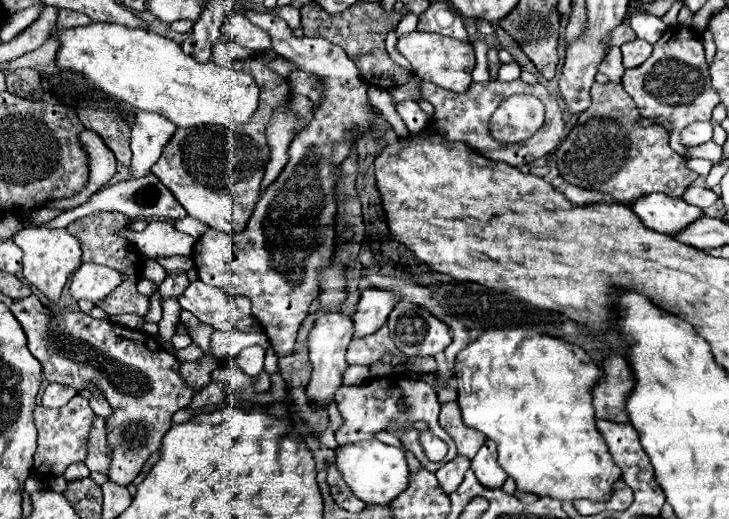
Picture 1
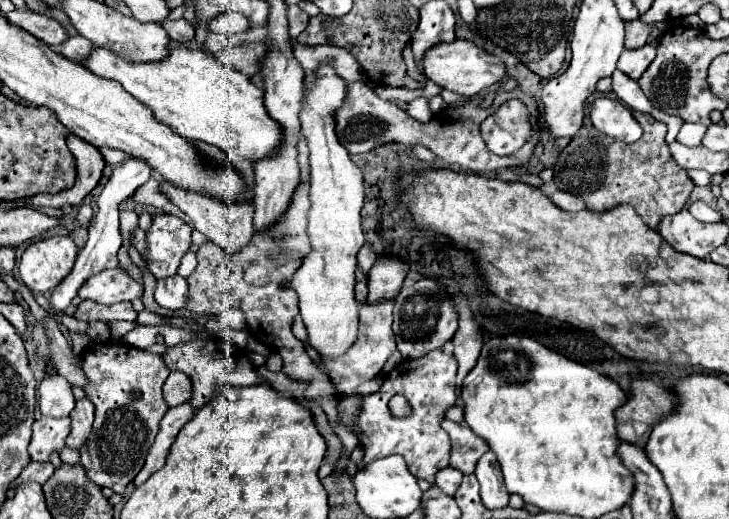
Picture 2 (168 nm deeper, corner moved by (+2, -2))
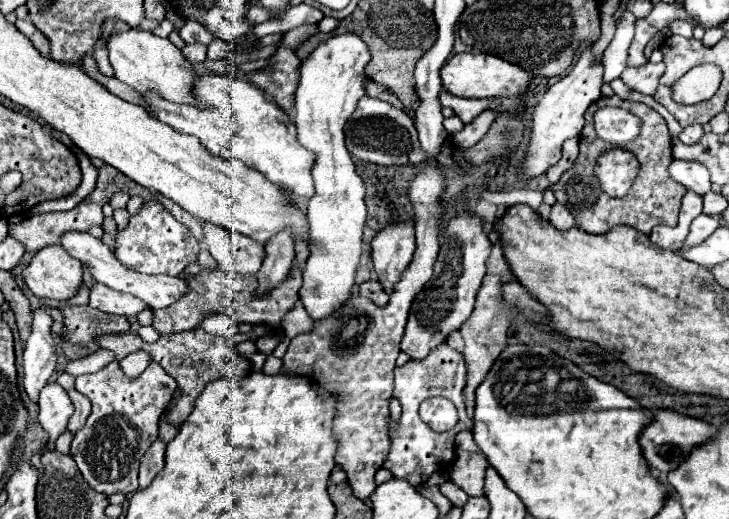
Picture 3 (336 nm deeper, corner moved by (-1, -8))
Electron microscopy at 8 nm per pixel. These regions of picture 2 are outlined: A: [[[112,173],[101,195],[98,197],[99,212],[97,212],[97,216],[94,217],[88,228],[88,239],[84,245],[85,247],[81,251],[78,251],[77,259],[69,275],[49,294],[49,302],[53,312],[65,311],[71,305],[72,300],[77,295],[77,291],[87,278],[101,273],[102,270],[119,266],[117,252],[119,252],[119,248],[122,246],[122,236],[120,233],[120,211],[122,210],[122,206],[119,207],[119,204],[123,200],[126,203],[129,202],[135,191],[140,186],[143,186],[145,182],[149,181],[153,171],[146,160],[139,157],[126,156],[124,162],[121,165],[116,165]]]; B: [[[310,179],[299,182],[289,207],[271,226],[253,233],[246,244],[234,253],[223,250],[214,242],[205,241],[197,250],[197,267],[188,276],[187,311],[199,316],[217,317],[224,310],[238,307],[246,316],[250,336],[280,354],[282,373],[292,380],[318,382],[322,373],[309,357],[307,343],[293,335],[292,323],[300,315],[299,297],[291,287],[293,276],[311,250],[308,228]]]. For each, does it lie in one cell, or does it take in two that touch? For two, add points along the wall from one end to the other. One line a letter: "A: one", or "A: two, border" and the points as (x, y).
A: one
B: one

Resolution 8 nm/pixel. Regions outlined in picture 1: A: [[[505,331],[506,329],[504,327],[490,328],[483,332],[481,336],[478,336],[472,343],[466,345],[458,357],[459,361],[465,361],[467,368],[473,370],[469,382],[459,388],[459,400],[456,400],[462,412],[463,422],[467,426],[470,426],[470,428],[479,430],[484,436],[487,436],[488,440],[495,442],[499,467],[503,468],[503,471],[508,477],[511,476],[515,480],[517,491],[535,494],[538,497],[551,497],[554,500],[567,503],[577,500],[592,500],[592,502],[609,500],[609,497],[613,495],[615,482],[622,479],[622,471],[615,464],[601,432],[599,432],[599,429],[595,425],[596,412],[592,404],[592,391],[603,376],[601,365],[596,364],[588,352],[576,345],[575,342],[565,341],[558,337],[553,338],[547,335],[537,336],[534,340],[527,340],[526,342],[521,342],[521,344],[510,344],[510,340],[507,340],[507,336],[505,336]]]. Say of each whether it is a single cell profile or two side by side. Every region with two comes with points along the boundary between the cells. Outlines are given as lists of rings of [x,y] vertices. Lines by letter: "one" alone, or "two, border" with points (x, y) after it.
A: one

